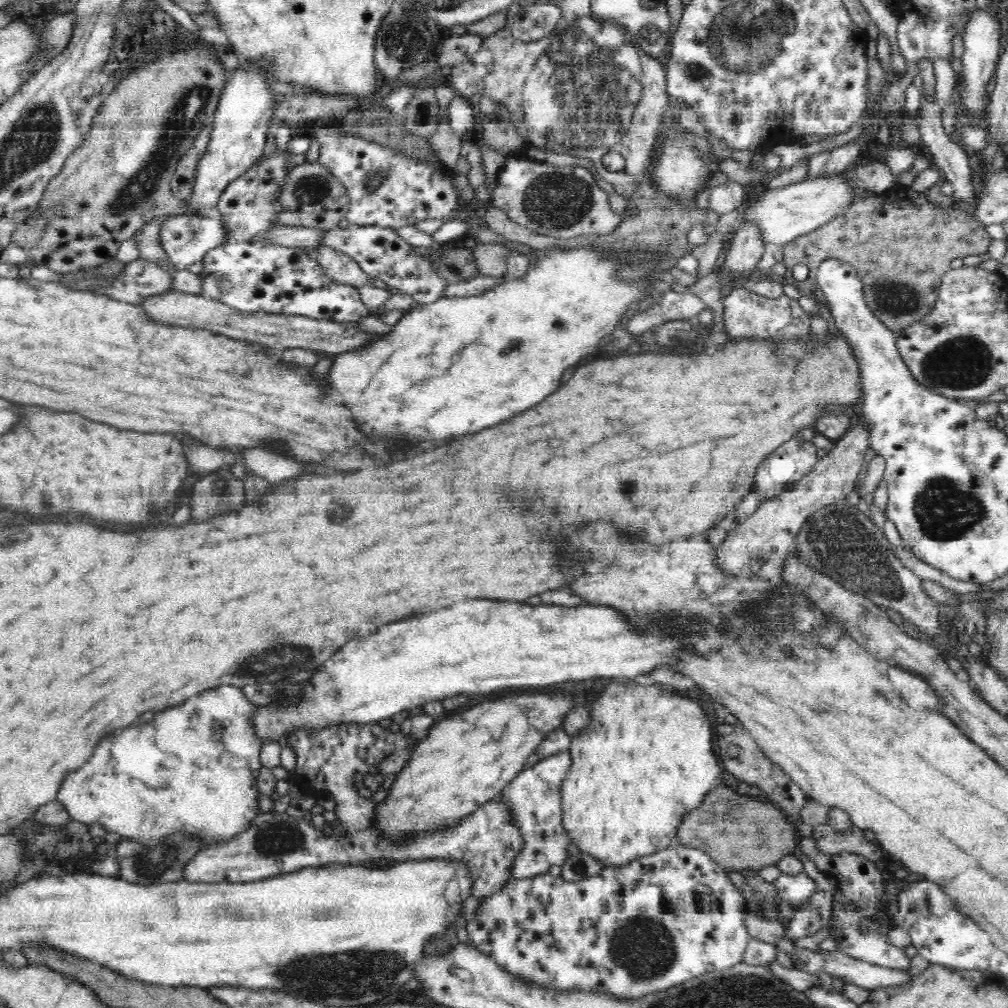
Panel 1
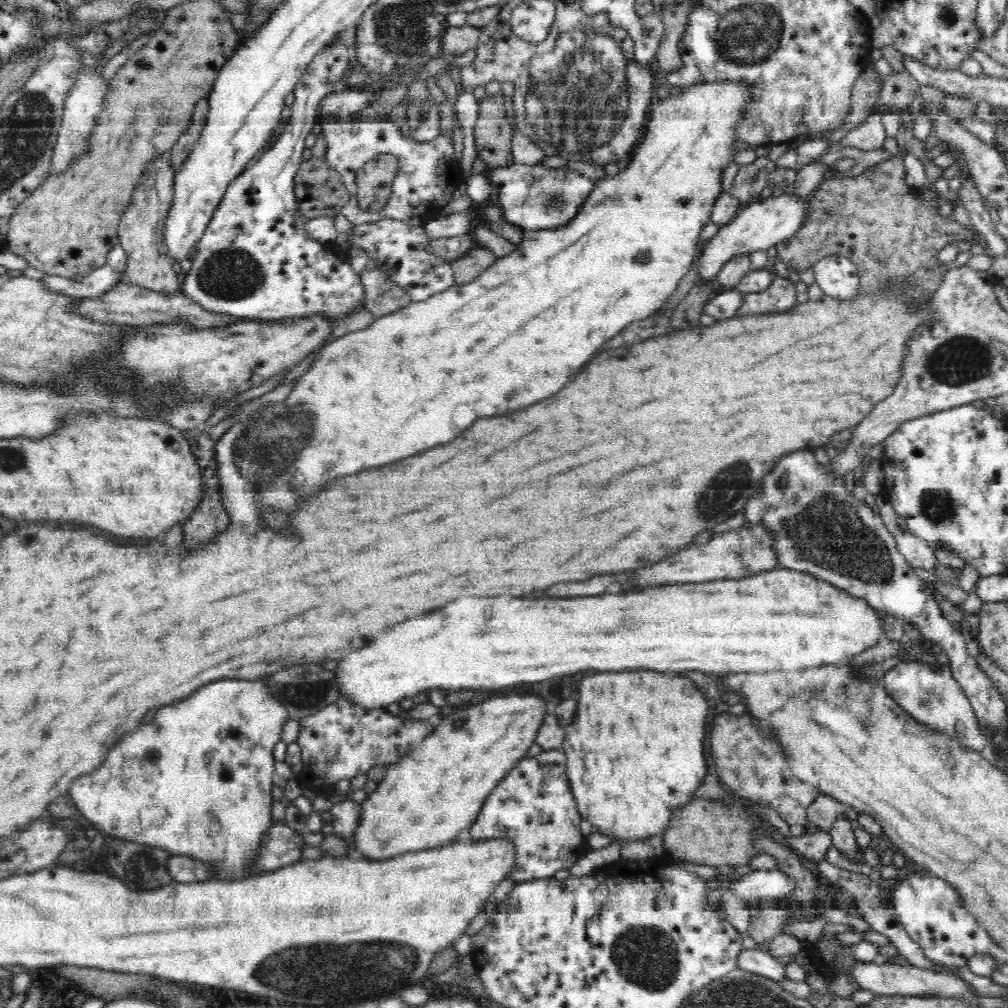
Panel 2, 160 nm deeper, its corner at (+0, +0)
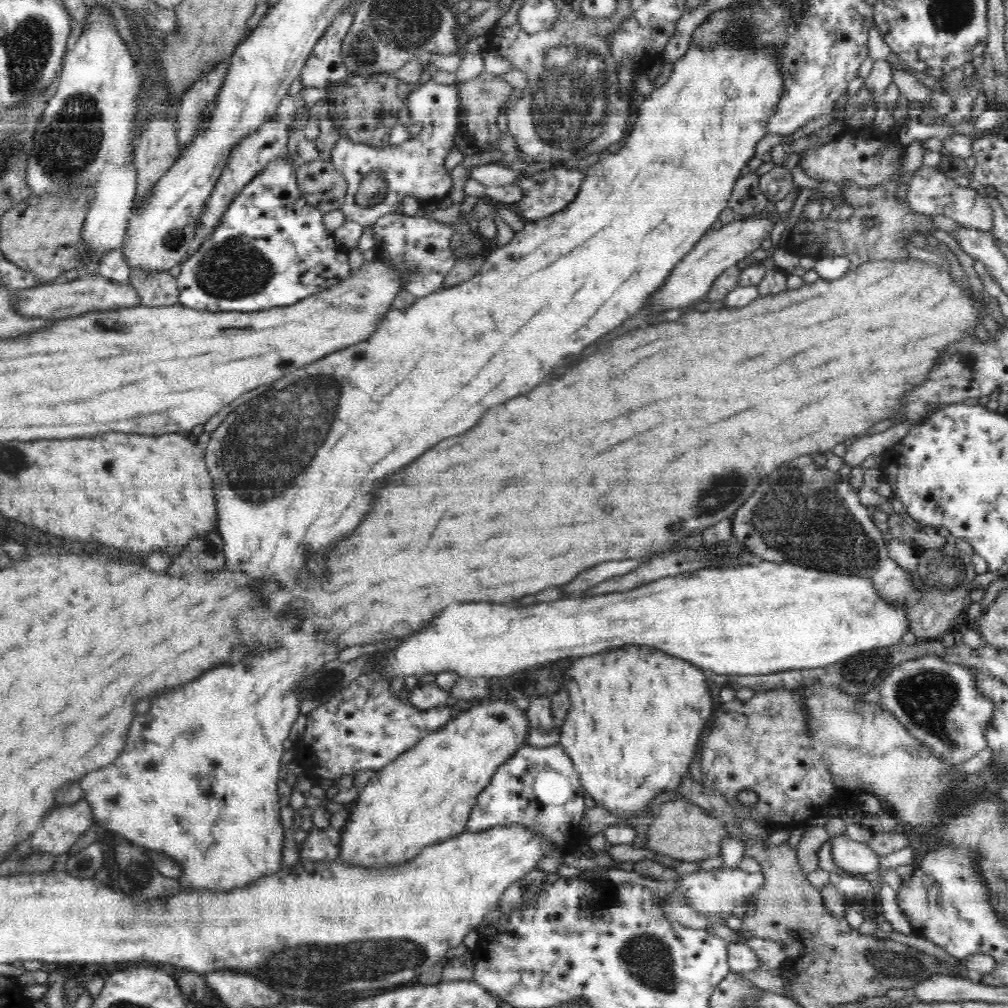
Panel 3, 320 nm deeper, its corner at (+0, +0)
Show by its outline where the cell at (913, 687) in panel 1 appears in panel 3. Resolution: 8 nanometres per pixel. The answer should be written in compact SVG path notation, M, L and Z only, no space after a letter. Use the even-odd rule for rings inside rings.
M940 656L916 657L888 670L886 677L877 688L884 706L892 714L896 714L896 718L900 718L900 724L906 726L916 739L930 747L934 755L946 757L955 762L966 762L982 750L986 750L988 747L986 730L993 714L993 704L977 692L976 684L971 676L973 672L969 672L969 668L964 664L944 661Z

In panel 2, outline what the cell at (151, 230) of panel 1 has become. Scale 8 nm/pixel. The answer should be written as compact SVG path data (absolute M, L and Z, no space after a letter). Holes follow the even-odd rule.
M164 154L162 158L152 162L150 168L144 172L142 182L136 188L133 201L127 212L123 214L119 224L119 245L125 250L127 256L126 282L148 290L162 291L164 294L179 290L178 274L172 269L173 261L165 241L166 220L175 193L173 189L174 175L175 172L168 154Z

